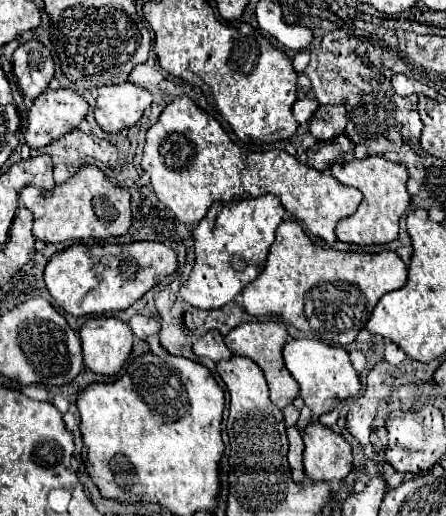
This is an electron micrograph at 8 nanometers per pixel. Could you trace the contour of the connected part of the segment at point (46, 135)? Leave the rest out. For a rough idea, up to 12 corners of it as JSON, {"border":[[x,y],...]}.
{"border":[[46,89],[28,109],[26,143],[40,149],[80,125],[88,103]]}

